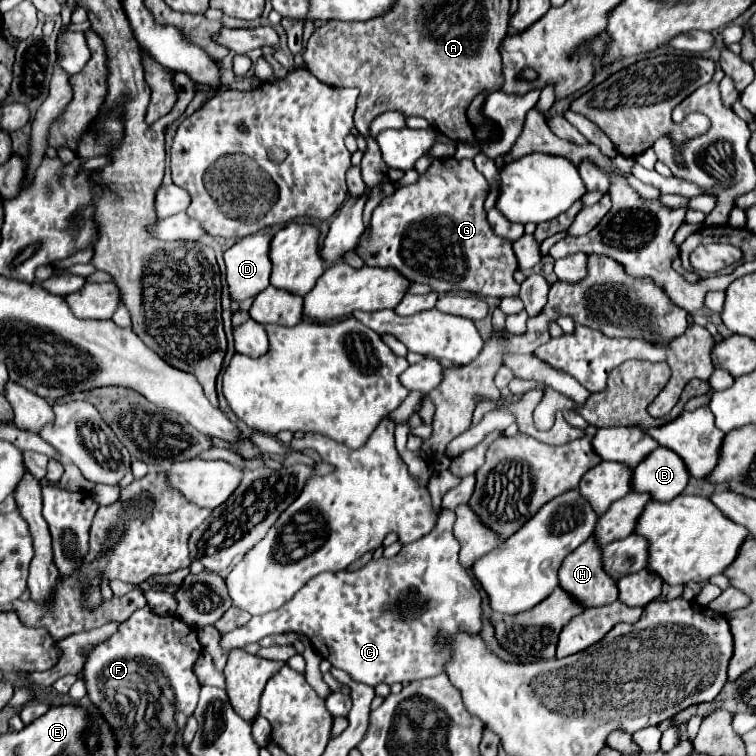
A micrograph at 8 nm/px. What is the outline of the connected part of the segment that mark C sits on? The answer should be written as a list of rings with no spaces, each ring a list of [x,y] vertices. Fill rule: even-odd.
[[[441,510],[437,526],[431,534],[403,544],[397,556],[385,560],[371,560],[357,572],[323,572],[309,580],[285,606],[273,610],[273,614],[253,616],[245,626],[227,632],[221,640],[225,650],[243,648],[245,644],[259,642],[269,634],[283,634],[283,632],[305,632],[317,650],[317,654],[331,662],[331,666],[345,670],[353,680],[365,682],[369,686],[377,686],[379,682],[395,684],[405,680],[421,680],[431,678],[443,672],[443,664],[447,662],[449,654],[445,650],[437,650],[433,646],[433,636],[439,632],[443,634],[457,634],[469,632],[479,634],[483,628],[483,608],[481,608],[481,592],[467,574],[467,570],[459,564],[457,552],[459,542],[453,536],[453,510]]]

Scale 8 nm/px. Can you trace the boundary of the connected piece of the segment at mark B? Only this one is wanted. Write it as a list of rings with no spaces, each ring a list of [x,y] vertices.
[[[669,448],[653,450],[633,472],[633,490],[649,492],[653,500],[667,502],[683,492],[689,482],[689,470],[681,456]]]

